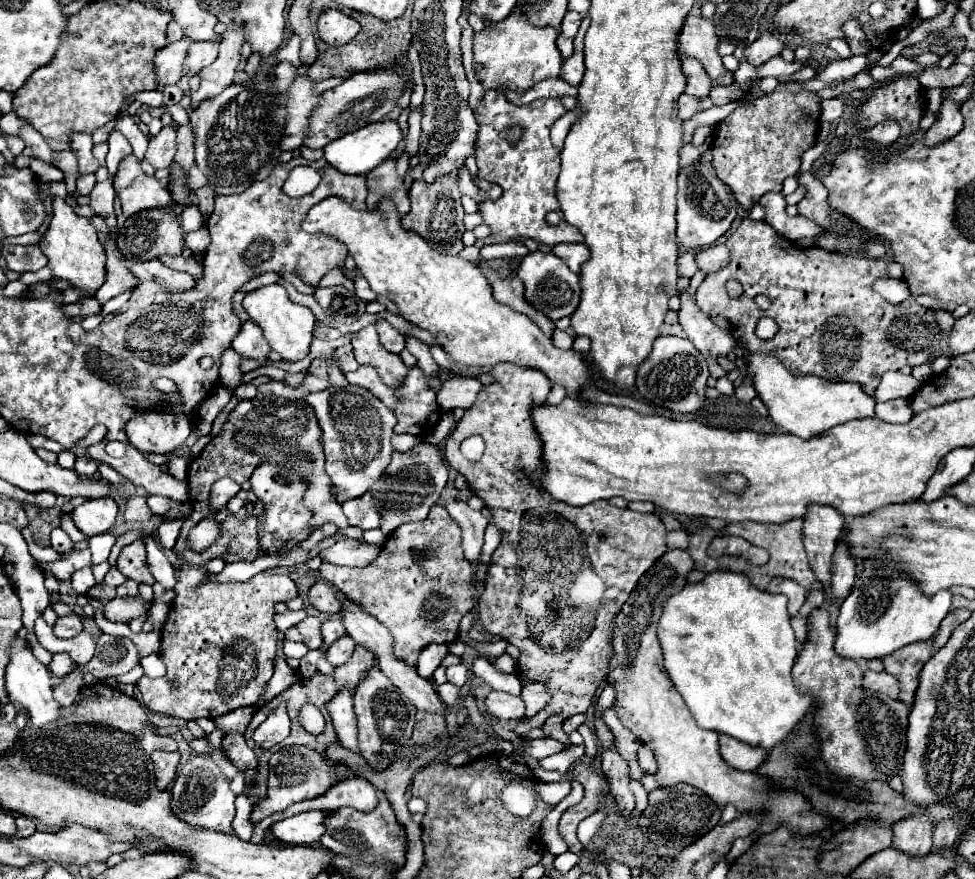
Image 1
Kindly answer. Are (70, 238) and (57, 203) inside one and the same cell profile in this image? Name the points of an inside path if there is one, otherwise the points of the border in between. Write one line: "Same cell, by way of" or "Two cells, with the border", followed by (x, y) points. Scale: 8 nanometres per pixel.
Same cell, by way of (67, 221)

